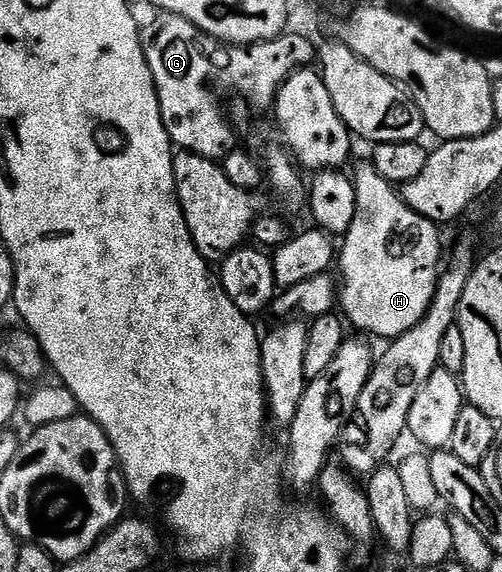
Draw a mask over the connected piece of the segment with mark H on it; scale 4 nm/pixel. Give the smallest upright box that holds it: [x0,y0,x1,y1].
[338,164,442,340]

